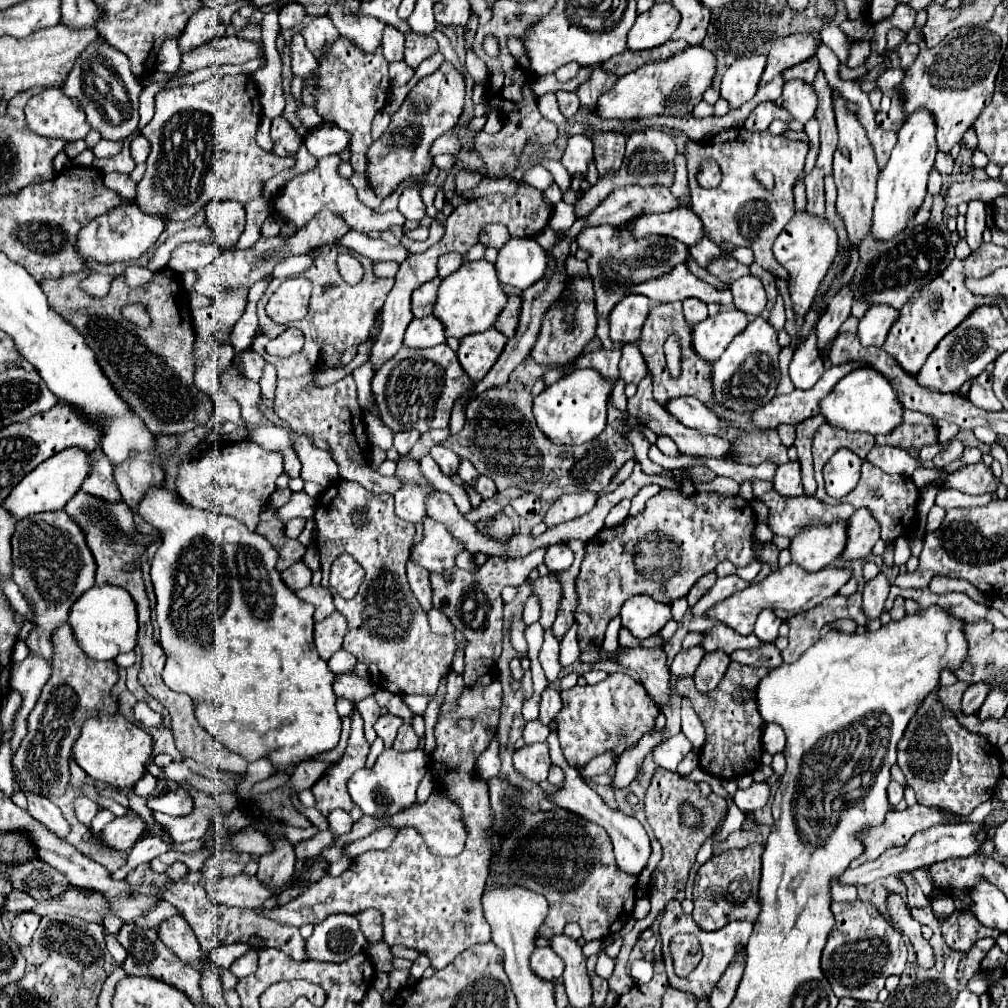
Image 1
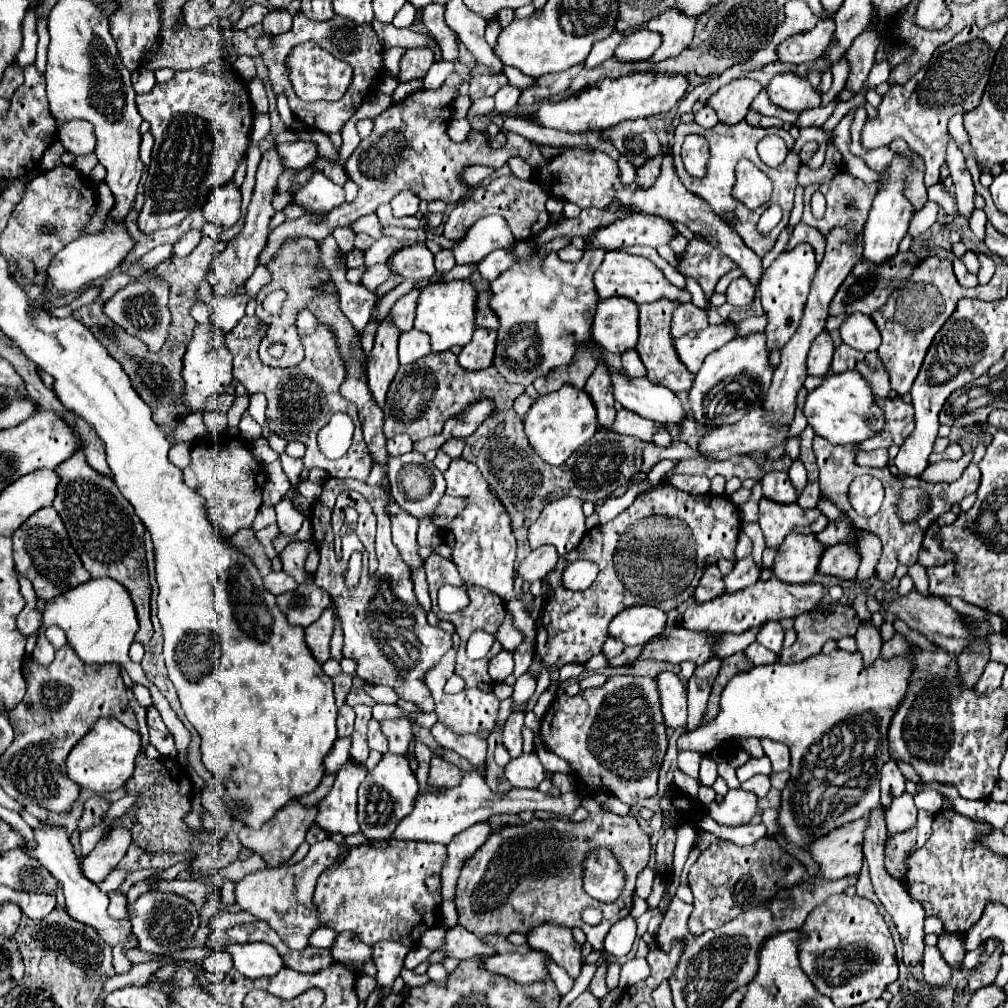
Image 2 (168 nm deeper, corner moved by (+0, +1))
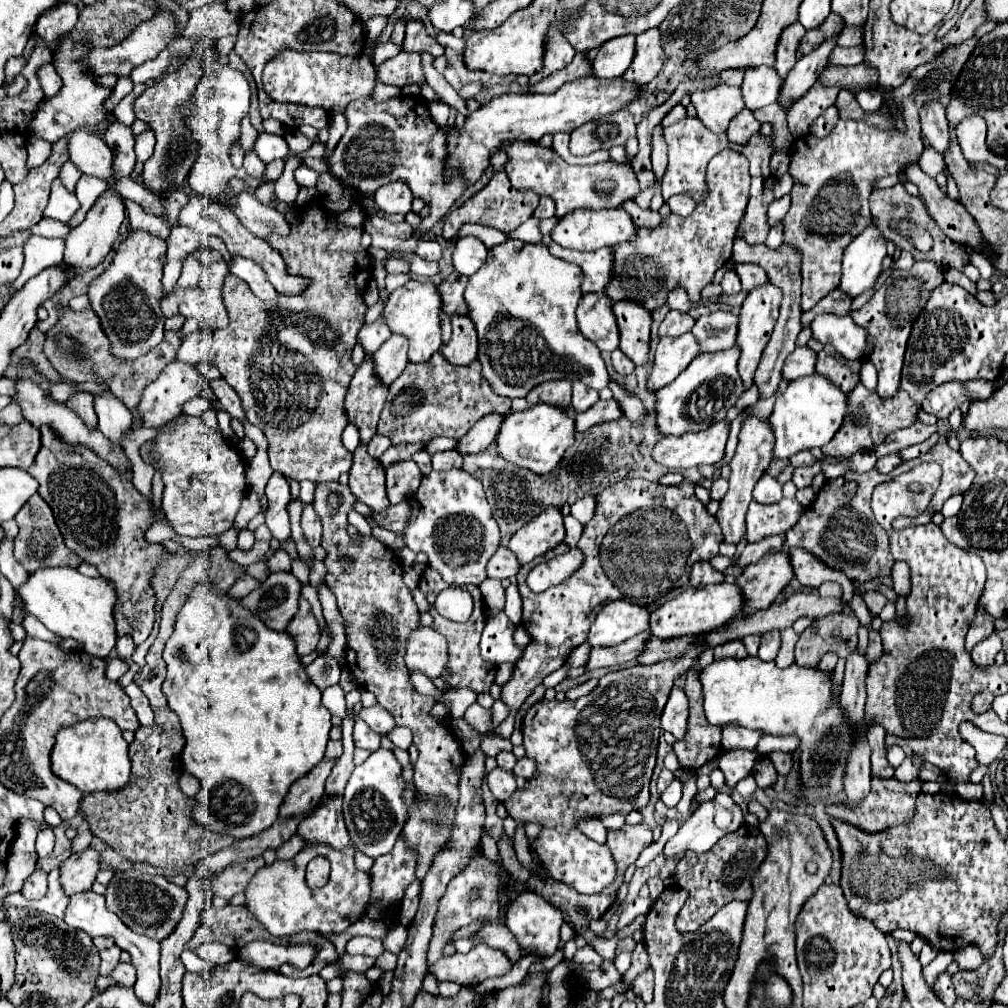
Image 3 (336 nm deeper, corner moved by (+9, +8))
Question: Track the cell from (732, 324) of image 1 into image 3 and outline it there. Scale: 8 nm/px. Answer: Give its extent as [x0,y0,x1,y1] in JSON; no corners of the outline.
[647,333,697,391]

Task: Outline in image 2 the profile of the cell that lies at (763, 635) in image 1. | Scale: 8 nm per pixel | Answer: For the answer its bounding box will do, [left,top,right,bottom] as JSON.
[756,620,784,654]

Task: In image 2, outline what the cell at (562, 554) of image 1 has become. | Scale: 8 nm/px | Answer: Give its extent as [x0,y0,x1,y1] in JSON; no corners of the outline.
[520,546,558,582]

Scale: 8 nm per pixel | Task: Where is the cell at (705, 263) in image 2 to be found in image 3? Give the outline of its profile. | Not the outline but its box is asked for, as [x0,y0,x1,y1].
[605,149,749,313]

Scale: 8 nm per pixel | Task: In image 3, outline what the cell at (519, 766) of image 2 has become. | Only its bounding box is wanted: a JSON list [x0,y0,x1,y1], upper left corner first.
[487,767,517,803]

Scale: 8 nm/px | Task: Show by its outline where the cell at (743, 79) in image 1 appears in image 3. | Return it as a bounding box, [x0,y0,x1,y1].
[691,85,745,133]

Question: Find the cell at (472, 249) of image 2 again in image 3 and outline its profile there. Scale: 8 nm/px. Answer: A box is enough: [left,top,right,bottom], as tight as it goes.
[465,241,611,399]

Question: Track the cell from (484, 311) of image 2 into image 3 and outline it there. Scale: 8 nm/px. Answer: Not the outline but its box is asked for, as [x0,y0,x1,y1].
[437,271,467,315]

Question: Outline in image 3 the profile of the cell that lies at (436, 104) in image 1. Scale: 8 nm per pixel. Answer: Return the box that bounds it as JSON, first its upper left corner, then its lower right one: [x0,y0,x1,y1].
[329,97,465,235]

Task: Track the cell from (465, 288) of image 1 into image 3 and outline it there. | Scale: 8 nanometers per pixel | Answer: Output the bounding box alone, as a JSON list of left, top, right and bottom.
[381,281,441,363]

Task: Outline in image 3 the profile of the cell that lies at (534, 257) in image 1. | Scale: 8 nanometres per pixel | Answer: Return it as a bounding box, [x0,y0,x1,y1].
[453,235,487,275]

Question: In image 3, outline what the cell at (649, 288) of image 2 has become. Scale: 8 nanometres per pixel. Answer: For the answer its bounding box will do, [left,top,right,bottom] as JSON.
[549,243,613,293]

